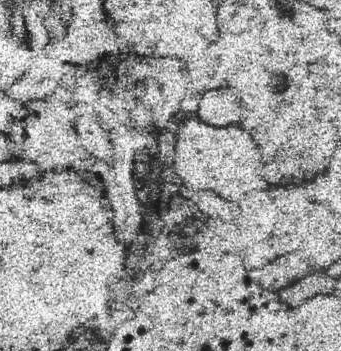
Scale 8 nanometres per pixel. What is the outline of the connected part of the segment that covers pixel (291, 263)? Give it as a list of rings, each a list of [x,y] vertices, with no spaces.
[[[299,252],[281,254],[269,266],[261,270],[261,288],[263,290],[281,290],[295,280],[301,280],[311,272],[311,266],[299,256]]]

